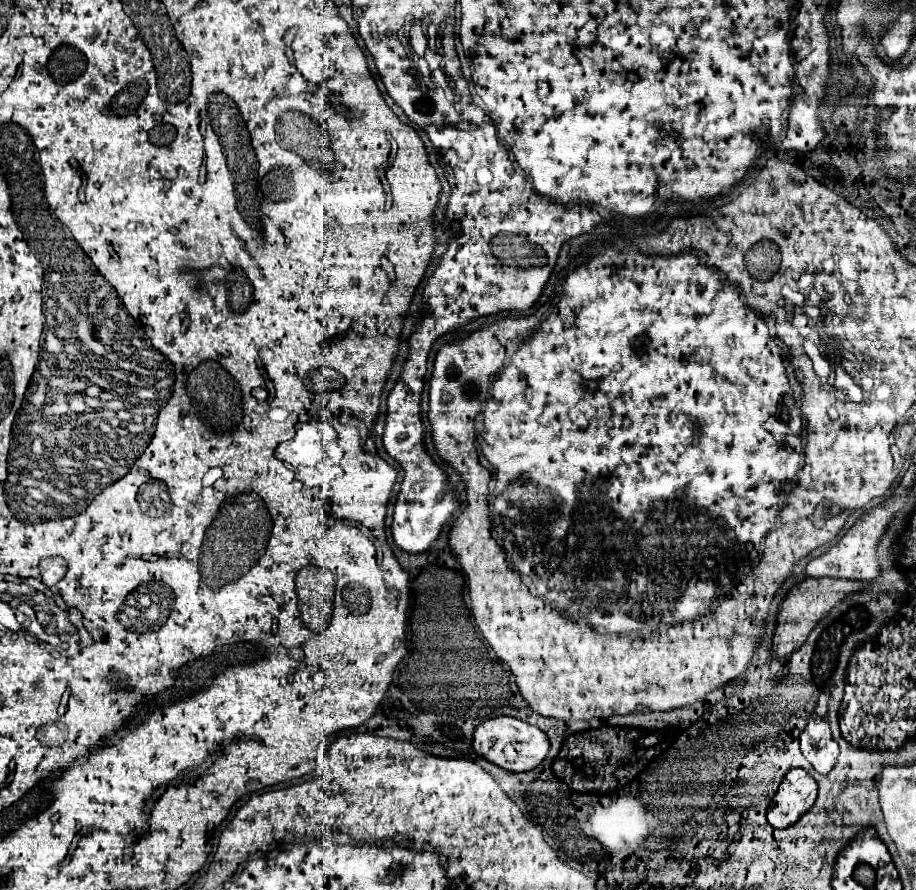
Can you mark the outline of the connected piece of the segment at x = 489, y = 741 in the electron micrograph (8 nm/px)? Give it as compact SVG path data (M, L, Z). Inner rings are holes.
M500 715L500 717L480 723L474 729L472 749L476 755L484 757L486 761L490 761L506 771L530 771L530 769L536 769L544 761L544 757L548 755L548 749L550 749L550 741L538 727L518 721L514 717Z

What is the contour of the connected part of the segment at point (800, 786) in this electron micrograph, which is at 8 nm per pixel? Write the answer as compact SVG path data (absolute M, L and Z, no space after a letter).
M792 769L782 779L770 807L768 823L774 829L788 829L816 803L816 781L804 769Z

